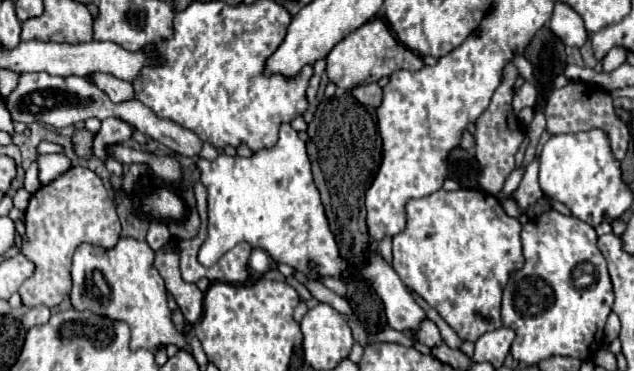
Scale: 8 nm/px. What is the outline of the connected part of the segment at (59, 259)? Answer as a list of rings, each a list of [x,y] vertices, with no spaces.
[[[83,166],[69,168],[53,182],[41,186],[29,200],[25,212],[27,242],[21,244],[23,254],[35,264],[35,274],[23,282],[19,294],[25,306],[57,306],[71,292],[71,258],[81,242],[111,248],[115,246],[121,224],[115,212],[115,204],[109,198],[101,178]]]

